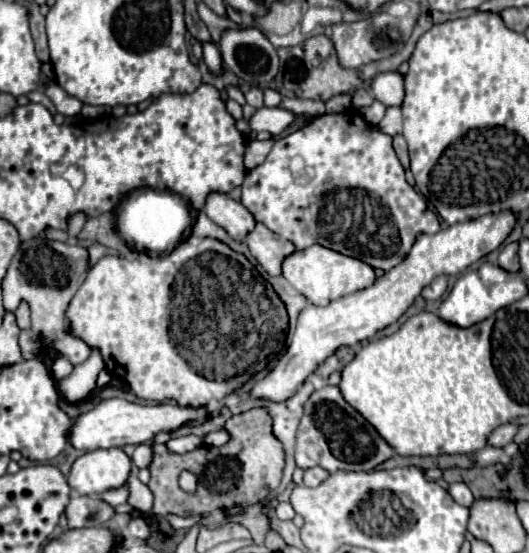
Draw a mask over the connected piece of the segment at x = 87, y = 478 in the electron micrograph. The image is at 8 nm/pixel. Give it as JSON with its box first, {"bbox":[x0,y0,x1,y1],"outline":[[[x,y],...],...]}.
{"bbox":[68,447,130,495],"outline":[[[120,447],[94,449],[74,461],[68,473],[68,485],[80,495],[104,493],[126,483],[130,465],[130,457]]]}

